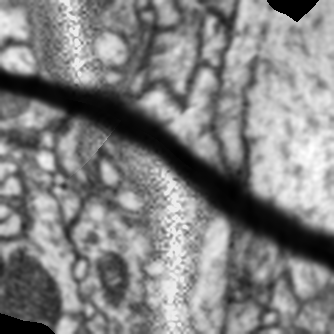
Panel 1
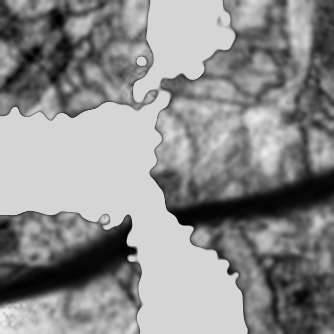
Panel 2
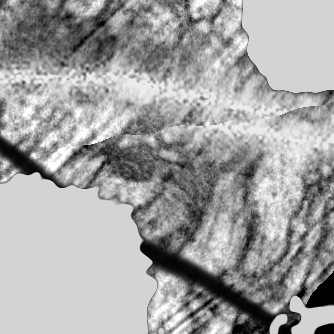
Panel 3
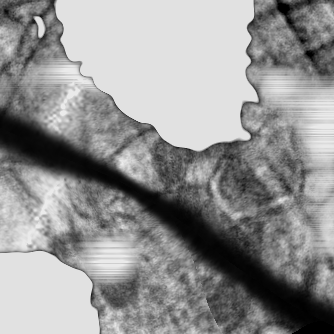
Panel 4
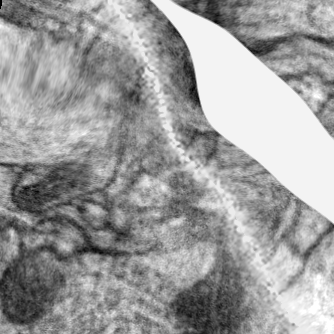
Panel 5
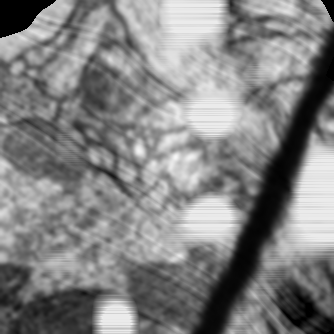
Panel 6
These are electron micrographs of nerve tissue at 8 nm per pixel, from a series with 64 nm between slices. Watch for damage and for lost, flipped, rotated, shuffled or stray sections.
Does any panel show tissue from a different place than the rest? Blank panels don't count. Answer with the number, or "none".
1

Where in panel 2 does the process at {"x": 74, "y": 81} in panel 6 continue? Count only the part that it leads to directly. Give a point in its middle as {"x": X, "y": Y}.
{"x": 136, "y": 15}

